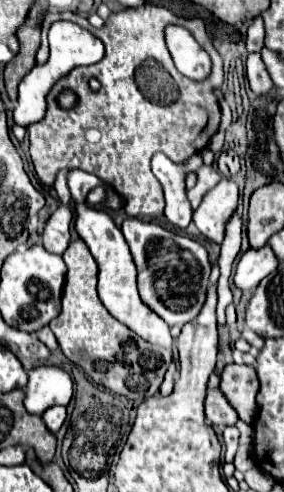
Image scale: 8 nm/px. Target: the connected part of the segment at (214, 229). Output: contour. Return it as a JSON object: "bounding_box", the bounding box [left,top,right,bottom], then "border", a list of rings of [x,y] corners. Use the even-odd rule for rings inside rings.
{"bounding_box":[193,177,237,245],"border":[[[223,177],[217,183],[217,187],[205,193],[199,209],[193,213],[193,221],[207,239],[220,245],[223,241],[225,221],[231,217],[235,207],[237,207],[237,185],[231,179]]]}

